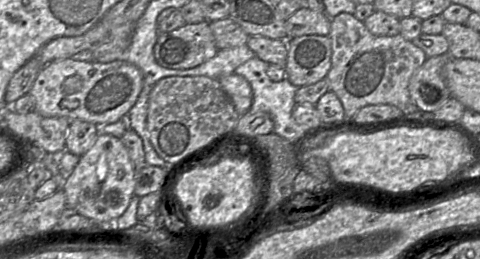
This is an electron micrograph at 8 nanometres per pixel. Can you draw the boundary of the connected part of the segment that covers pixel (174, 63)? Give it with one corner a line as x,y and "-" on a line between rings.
203,21
160,33
154,47
154,56
162,67
189,69
213,58
218,51
210,22

